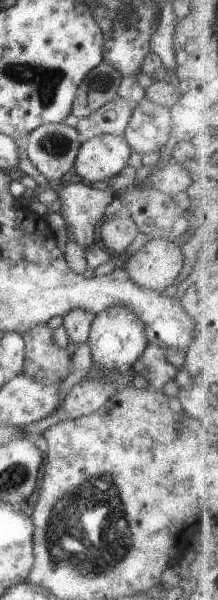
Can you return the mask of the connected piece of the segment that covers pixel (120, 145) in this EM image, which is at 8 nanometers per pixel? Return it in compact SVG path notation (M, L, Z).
M98 135L79 145L74 171L90 186L107 181L127 166L130 153L122 136Z

